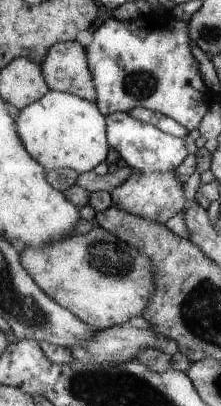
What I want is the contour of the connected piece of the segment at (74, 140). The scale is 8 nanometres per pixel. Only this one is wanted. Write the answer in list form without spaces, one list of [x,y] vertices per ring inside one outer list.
[[[50,90],[38,102],[22,108],[16,117],[16,127],[24,147],[46,171],[56,168],[78,173],[89,172],[106,162],[110,144],[107,140],[107,118],[96,103],[74,94]]]

